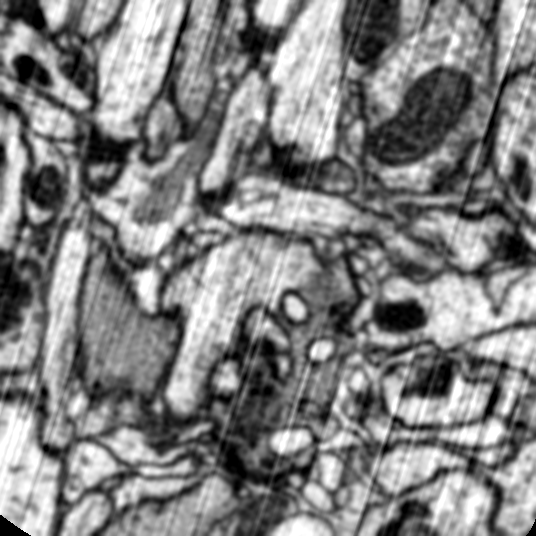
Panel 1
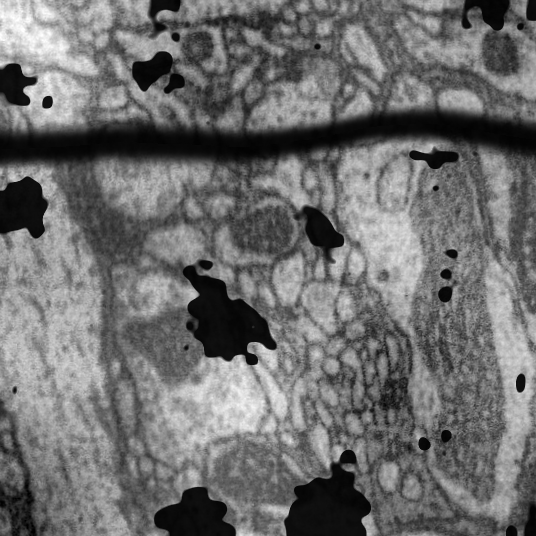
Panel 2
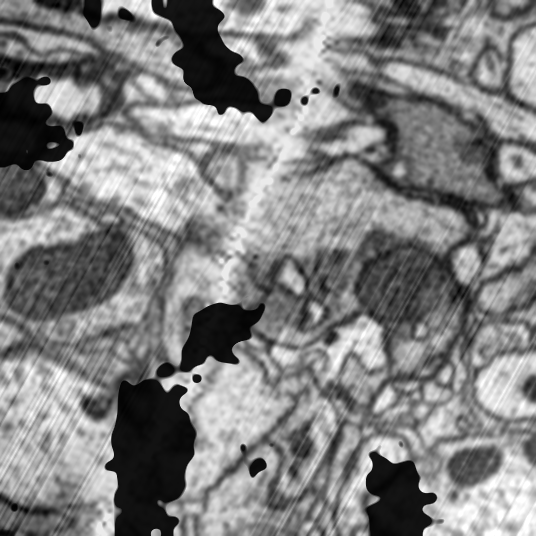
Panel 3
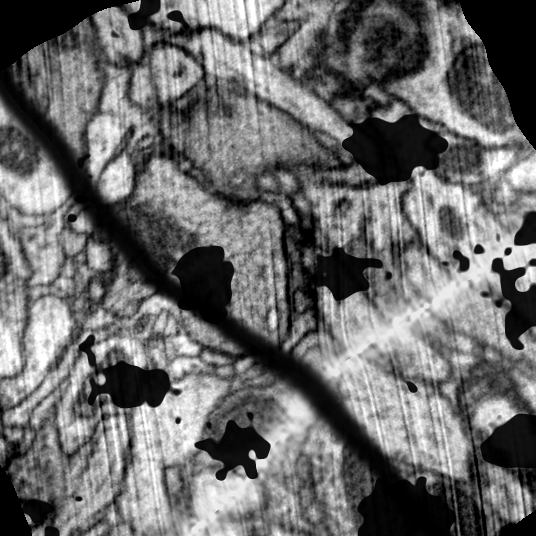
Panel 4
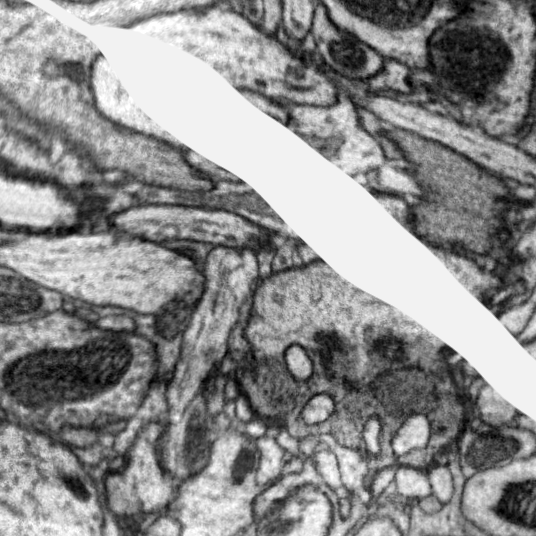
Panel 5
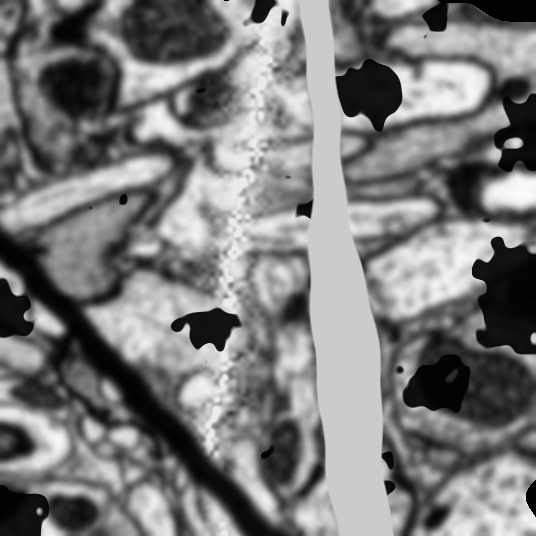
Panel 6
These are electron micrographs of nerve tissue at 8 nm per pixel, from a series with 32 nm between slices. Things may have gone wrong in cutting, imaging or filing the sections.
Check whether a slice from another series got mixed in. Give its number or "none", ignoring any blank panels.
2

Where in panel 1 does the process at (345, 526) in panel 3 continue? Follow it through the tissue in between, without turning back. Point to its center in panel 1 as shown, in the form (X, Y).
(398, 467)

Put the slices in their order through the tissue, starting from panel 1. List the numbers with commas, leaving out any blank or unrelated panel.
1, 5, 6, 4, 3

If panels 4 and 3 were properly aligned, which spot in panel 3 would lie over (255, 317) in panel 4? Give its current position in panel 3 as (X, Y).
(270, 227)

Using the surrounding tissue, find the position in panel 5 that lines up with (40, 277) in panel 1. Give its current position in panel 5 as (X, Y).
(429, 101)

